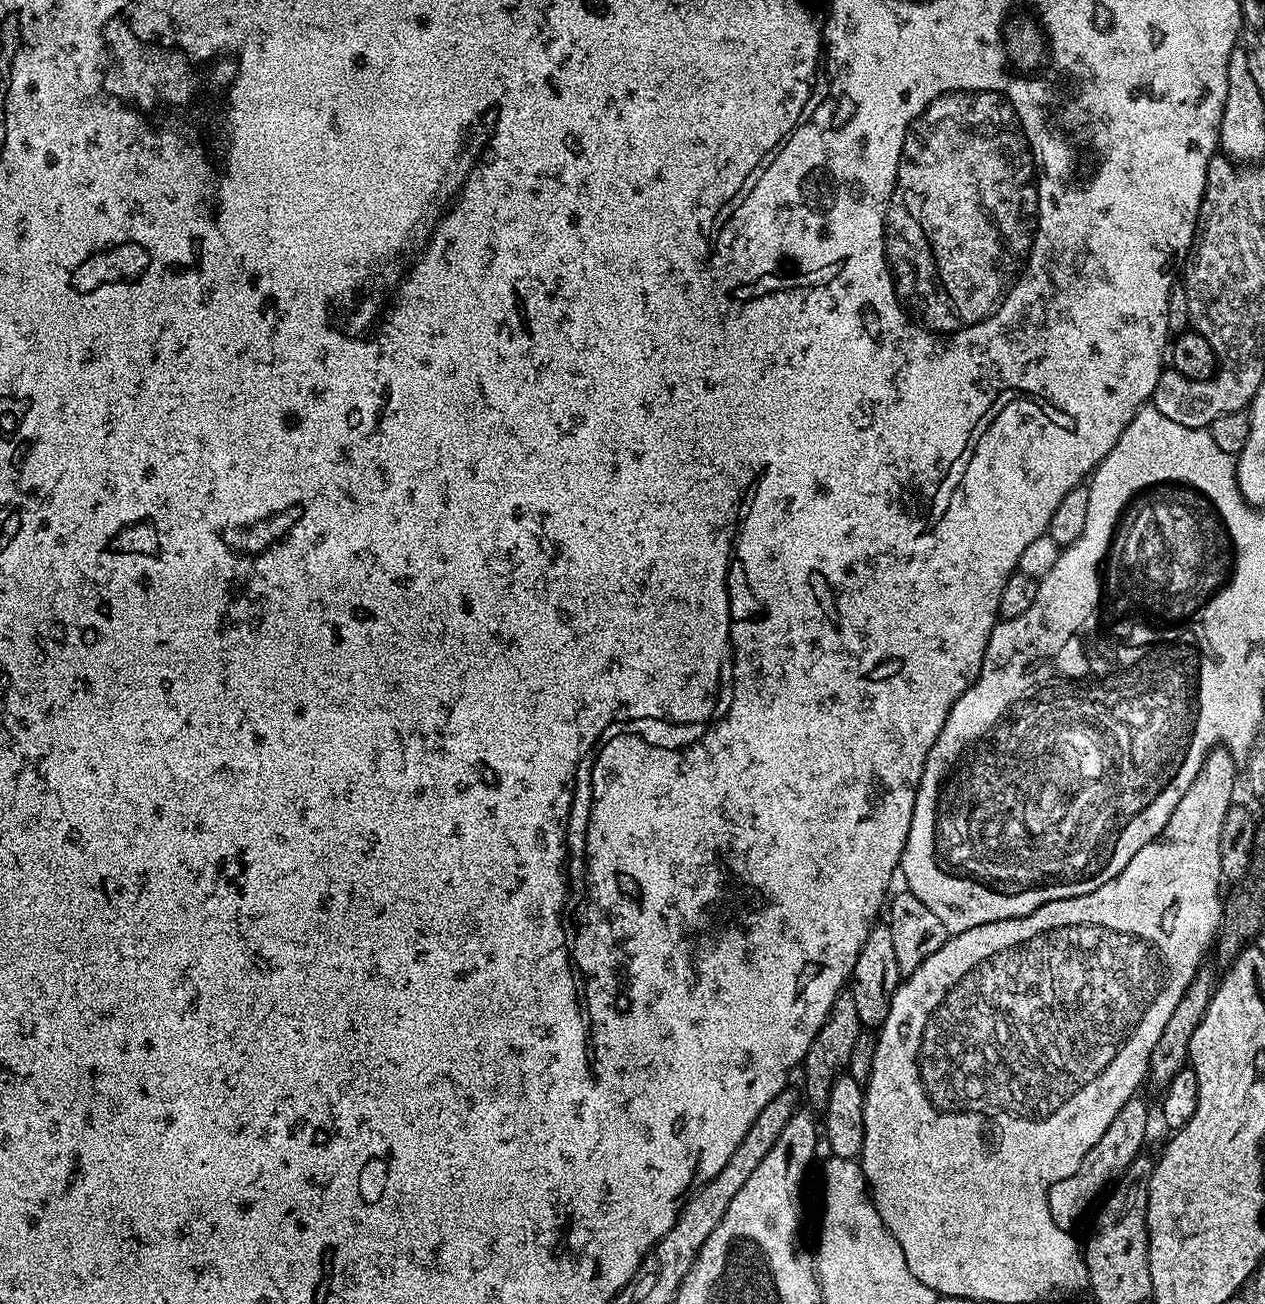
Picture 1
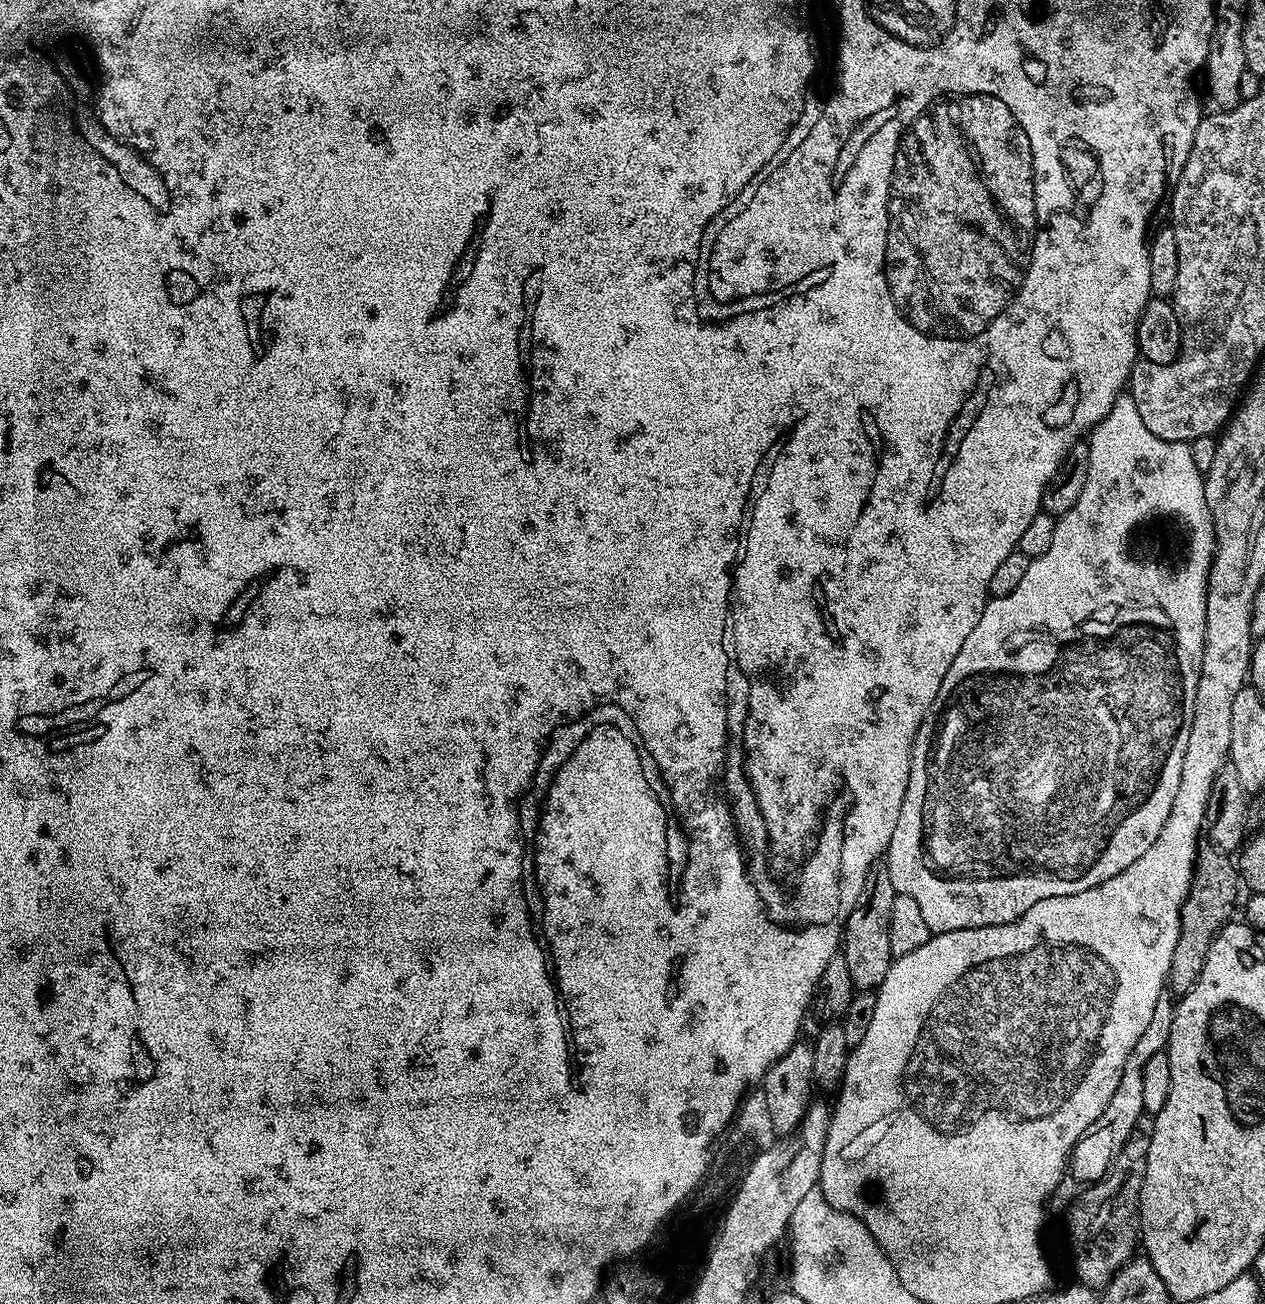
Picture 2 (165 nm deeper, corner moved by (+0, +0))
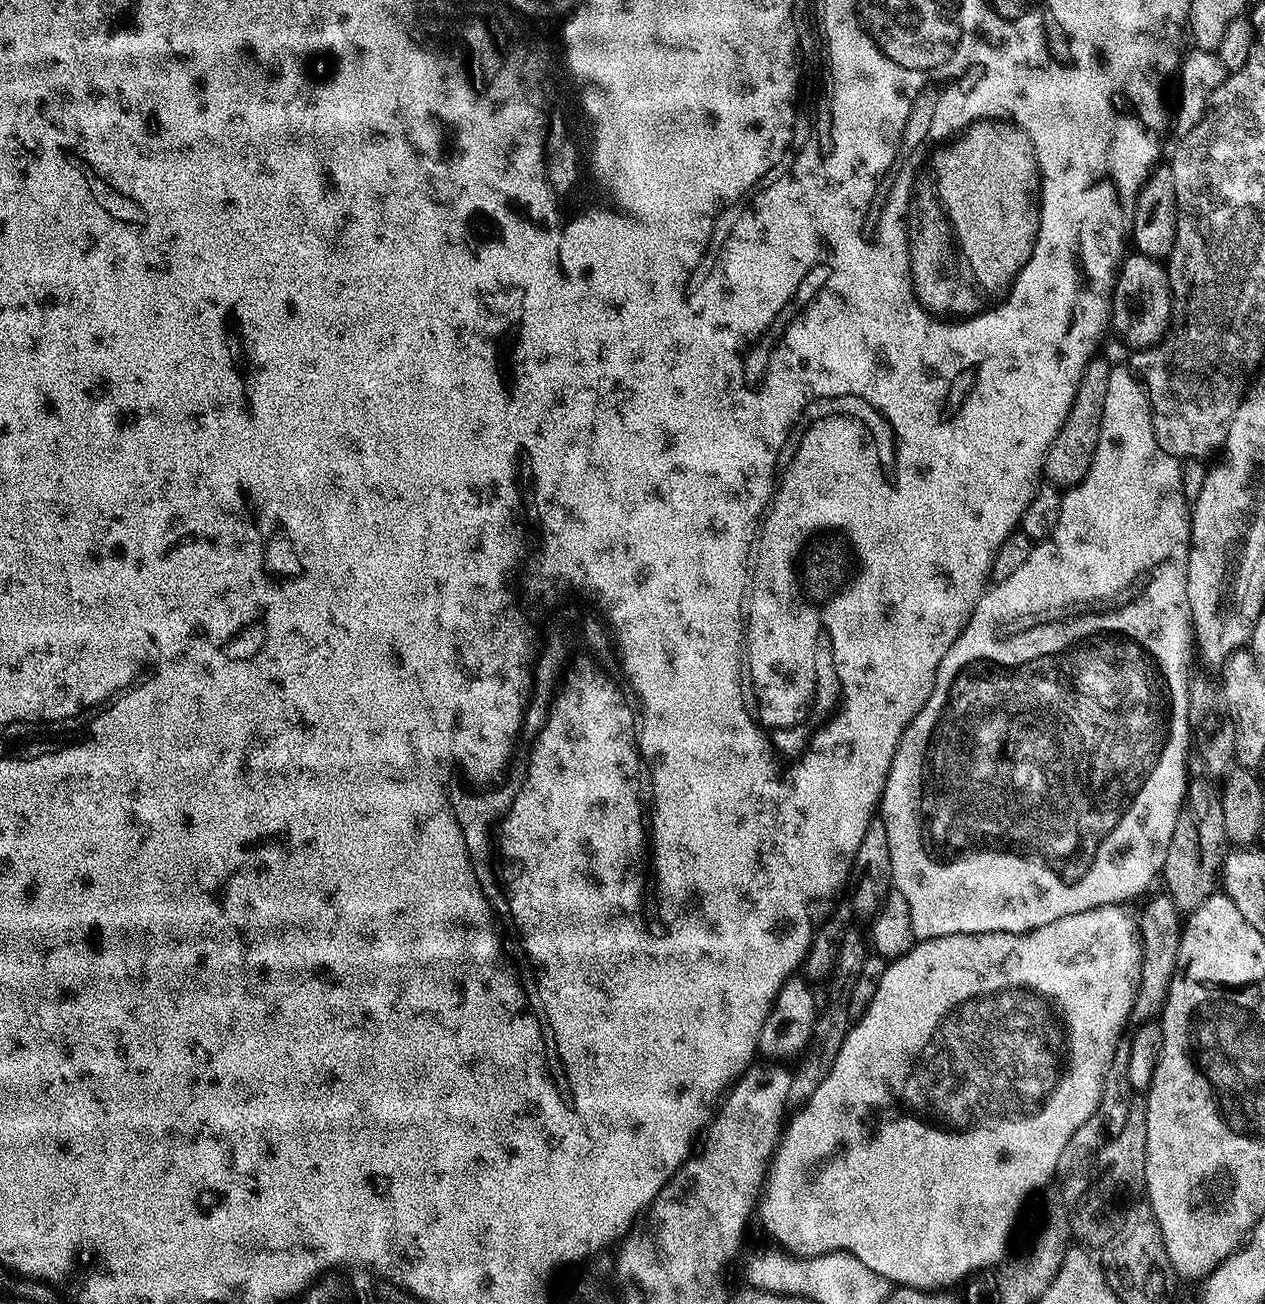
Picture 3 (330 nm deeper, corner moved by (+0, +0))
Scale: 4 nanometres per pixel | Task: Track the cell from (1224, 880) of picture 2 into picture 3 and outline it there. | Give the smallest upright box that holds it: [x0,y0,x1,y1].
[1162,775,1229,914]

